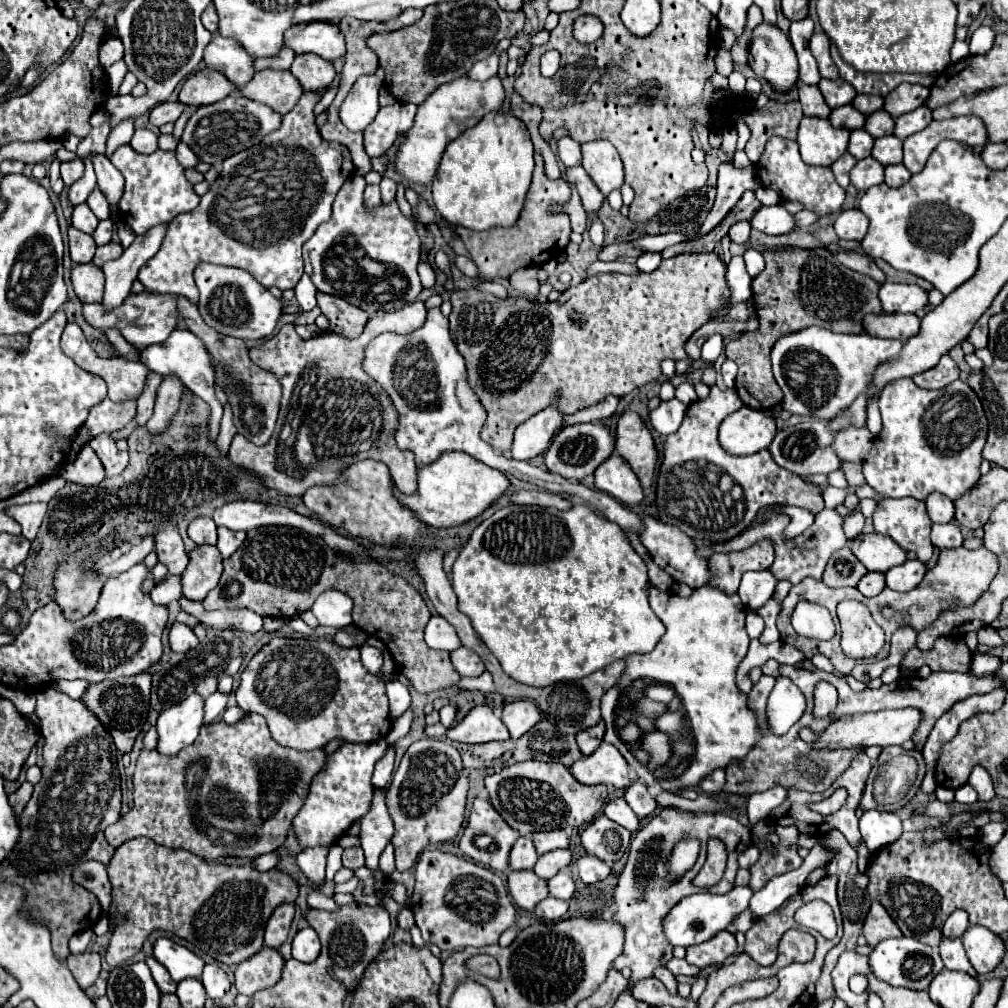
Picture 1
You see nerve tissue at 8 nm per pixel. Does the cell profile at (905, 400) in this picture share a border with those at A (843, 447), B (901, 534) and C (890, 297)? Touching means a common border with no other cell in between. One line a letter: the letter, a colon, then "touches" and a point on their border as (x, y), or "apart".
A: touches (871, 450)
B: touches (903, 497)
C: apart

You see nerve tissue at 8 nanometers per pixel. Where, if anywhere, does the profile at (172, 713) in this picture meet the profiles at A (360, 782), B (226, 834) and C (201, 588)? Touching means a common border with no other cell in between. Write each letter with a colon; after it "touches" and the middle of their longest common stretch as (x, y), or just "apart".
A: apart
B: touches (182, 749)
C: apart

